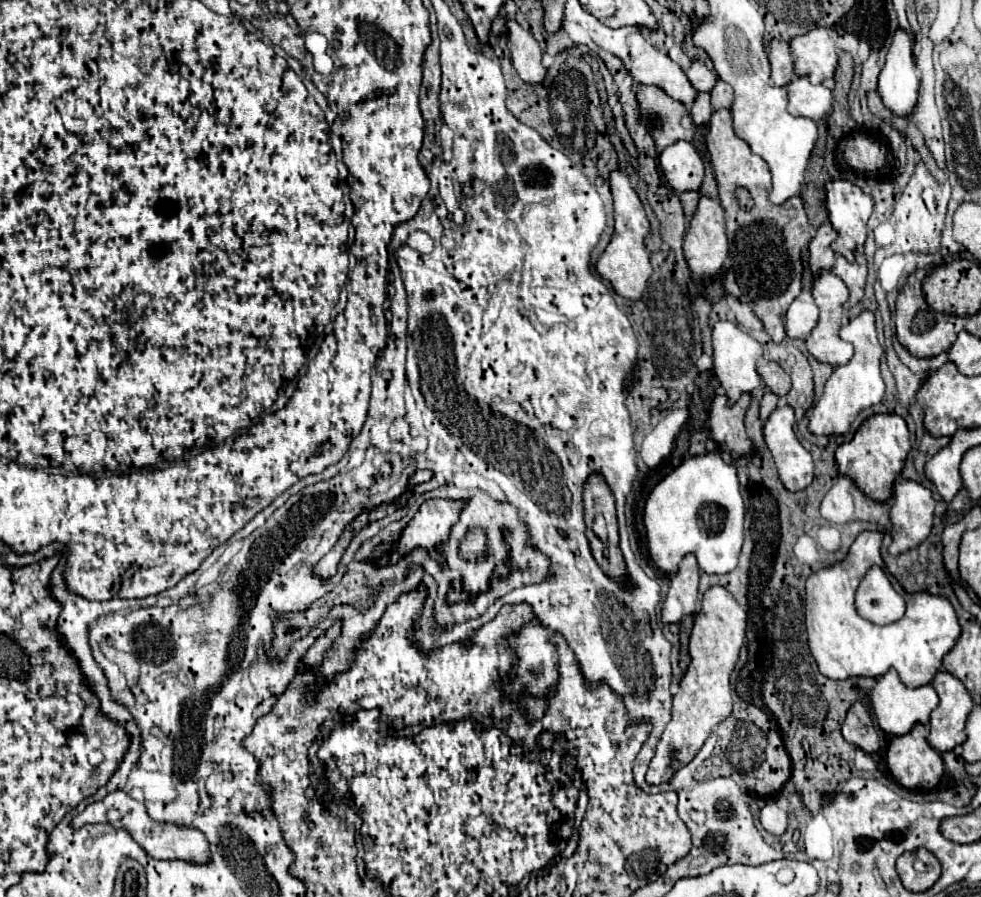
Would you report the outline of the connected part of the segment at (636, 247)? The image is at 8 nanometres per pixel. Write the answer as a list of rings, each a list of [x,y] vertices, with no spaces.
[[[613,171],[609,175],[609,185],[611,185],[613,201],[615,201],[615,235],[613,235],[611,243],[607,245],[605,253],[601,255],[601,259],[597,261],[597,273],[613,285],[617,295],[637,301],[637,299],[641,299],[643,291],[647,289],[647,281],[653,273],[649,251],[645,247],[645,237],[649,235],[651,227],[649,227],[647,213],[643,209],[643,203],[639,199],[631,179],[621,171]]]

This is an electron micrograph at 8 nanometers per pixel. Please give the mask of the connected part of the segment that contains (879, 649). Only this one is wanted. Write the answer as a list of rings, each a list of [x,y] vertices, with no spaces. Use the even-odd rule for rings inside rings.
[[[863,531],[845,561],[821,569],[807,579],[805,597],[805,625],[809,633],[809,649],[817,661],[819,671],[829,679],[847,677],[881,677],[889,669],[899,673],[907,687],[929,685],[943,665],[943,657],[951,651],[961,635],[953,605],[939,595],[931,593],[905,593],[907,611],[891,625],[873,625],[863,619],[855,607],[855,591],[863,575],[871,567],[885,567],[879,547],[883,535]]]

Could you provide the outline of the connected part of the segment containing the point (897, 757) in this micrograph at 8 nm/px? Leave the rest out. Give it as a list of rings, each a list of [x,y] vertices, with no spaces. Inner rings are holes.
[[[917,723],[907,735],[895,737],[891,741],[891,745],[889,745],[887,767],[889,767],[891,775],[895,777],[895,781],[899,785],[903,785],[905,789],[929,791],[929,789],[937,787],[937,783],[943,777],[943,759],[941,759],[941,753],[935,751],[933,747],[929,747],[927,735],[929,735],[929,729],[925,725],[921,725],[921,723]]]

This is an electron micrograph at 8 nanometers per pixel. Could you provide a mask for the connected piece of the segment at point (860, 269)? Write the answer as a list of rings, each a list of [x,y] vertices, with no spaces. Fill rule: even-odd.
[[[855,253],[855,263],[849,263],[843,255],[837,255],[835,267],[831,269],[849,289],[849,301],[847,307],[853,307],[861,301],[863,289],[865,289],[865,277],[867,277],[867,259],[863,253]]]

